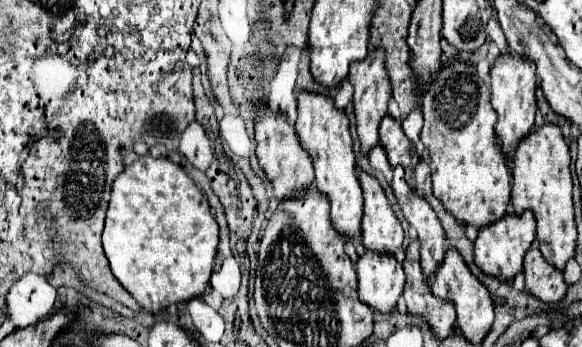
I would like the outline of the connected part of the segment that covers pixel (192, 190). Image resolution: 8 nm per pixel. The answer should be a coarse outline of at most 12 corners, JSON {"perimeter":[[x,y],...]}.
{"perimeter":[[145,154],[103,228],[141,308],[201,298],[219,226],[183,166]]}

